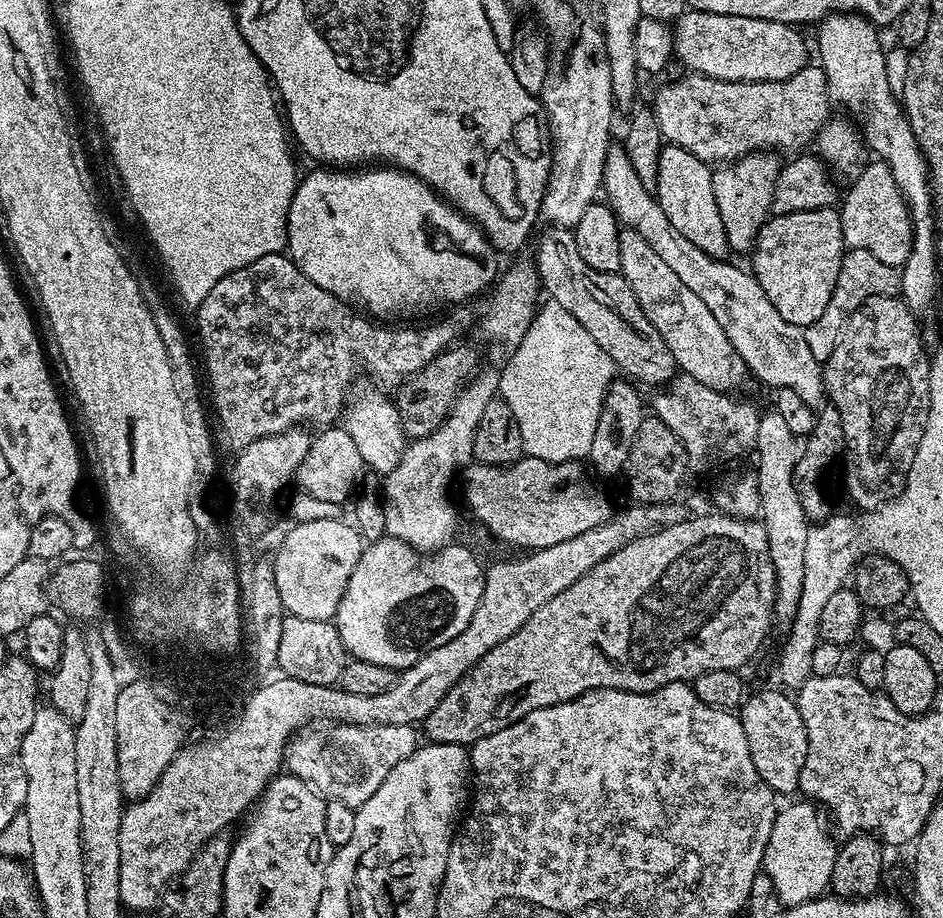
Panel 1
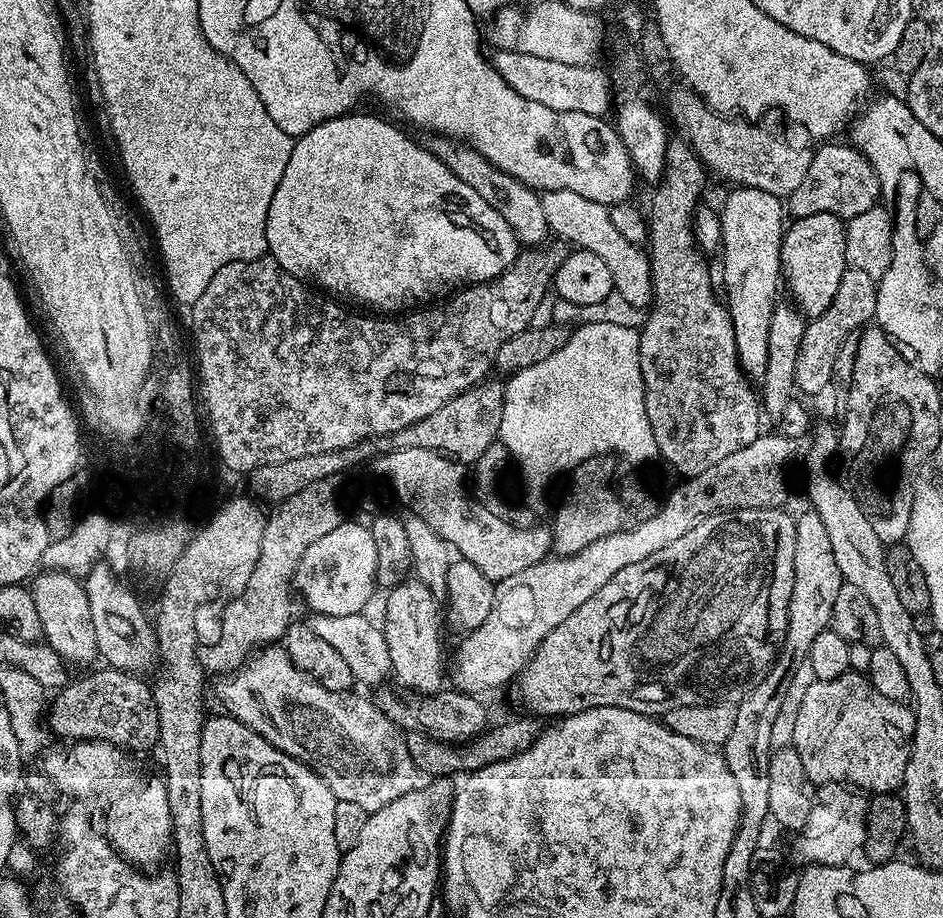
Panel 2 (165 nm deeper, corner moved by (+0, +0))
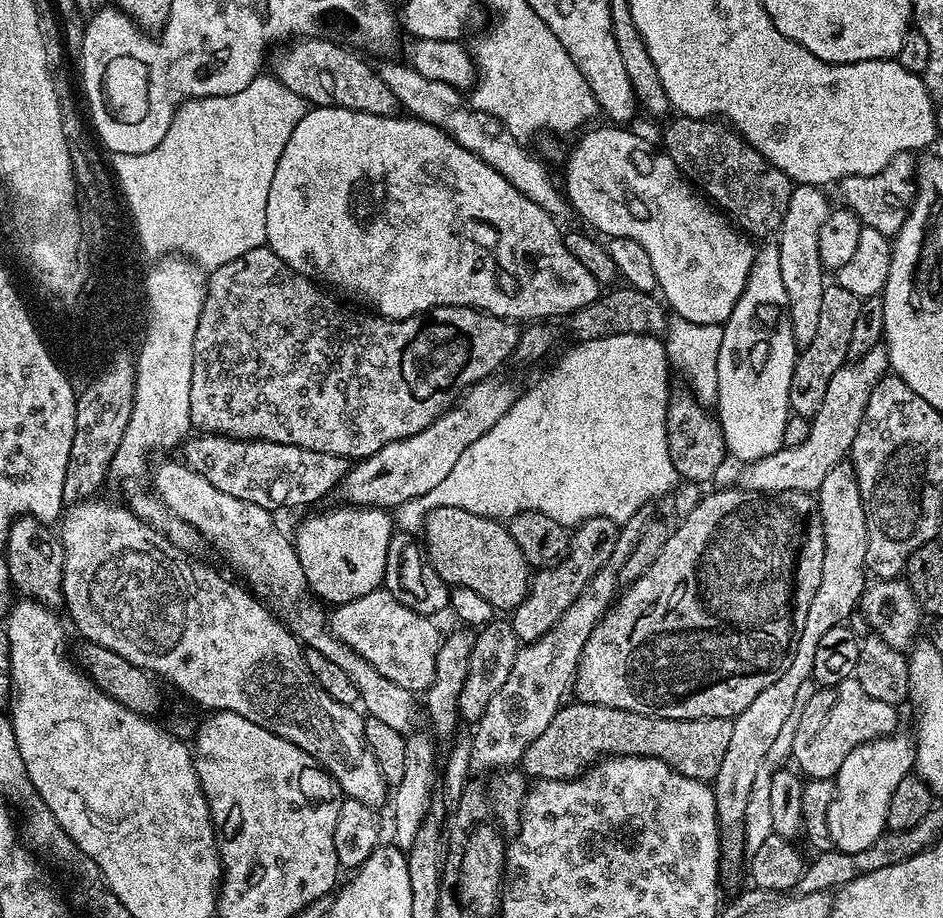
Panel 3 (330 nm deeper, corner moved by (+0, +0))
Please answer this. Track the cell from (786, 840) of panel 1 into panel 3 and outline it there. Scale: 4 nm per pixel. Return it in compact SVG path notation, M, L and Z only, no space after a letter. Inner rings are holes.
M893 734L879 740L871 740L846 754L846 762L835 774L836 793L834 802L830 802L830 810L826 814L826 823L830 826L830 838L835 851L846 854L858 854L858 850L866 850L888 828L886 810L890 810L890 794L894 794L898 782L913 771L916 762L916 745L913 737Z

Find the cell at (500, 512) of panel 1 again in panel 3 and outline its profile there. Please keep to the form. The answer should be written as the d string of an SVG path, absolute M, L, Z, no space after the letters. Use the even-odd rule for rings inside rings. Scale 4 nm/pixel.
M196 434L183 445L183 463L192 468L206 482L214 482L218 490L233 498L242 498L242 502L254 502L254 506L262 506L269 510L276 508L300 508L303 504L316 504L323 496L328 496L339 489L348 473L350 461L346 456L326 454L318 450L306 450L302 446L290 446L282 442L269 440L237 440L235 436L218 436L215 434Z

